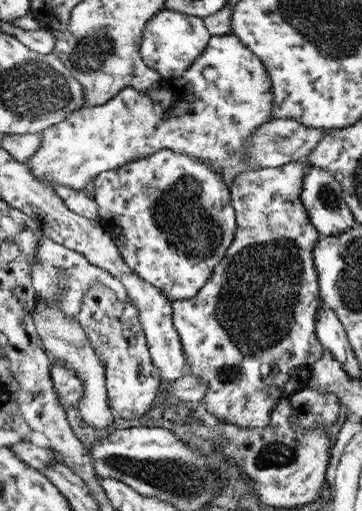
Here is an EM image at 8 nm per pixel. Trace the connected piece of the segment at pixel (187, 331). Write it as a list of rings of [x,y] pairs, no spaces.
[[[303,159],[277,168],[250,169],[231,180],[238,224],[233,246],[196,296],[171,302],[188,371],[206,384],[201,403],[222,422],[243,429],[265,427],[276,402],[308,386],[313,367],[323,355],[324,346],[316,333],[320,277],[313,255],[321,234],[314,229],[302,201],[307,165]]]

